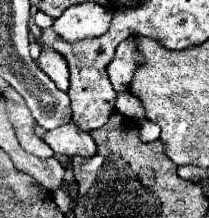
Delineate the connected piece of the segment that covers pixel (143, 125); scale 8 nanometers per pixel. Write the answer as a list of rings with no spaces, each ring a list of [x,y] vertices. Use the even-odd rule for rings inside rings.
[[[140,120],[140,138],[144,142],[154,142],[160,138],[160,128],[150,120]]]

